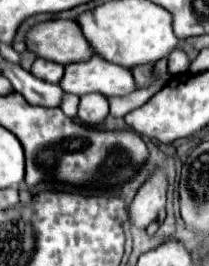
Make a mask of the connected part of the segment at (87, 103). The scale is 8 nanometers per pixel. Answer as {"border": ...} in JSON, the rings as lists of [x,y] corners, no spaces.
{"border":[[[84,94],[80,96],[80,106],[78,106],[78,118],[88,124],[96,126],[108,116],[108,98],[102,94]]]}

